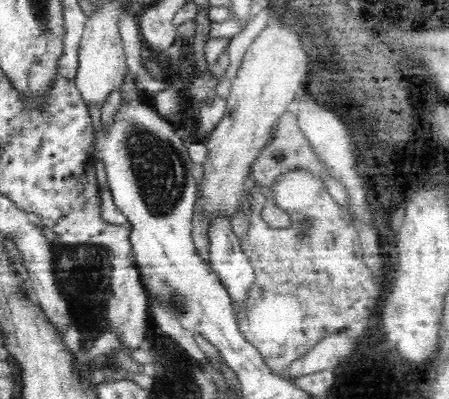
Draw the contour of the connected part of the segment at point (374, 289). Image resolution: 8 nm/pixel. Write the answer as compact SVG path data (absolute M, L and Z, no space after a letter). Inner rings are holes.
M293 170L280 176L273 184L273 201L290 215L290 228L270 228L261 215L268 197L264 196L262 187L258 185L249 191L252 195L252 198L247 199L250 225L241 240L241 247L254 267L255 279L249 288L245 311L237 321L240 332L258 349L272 372L284 378L286 368L314 348L322 338L339 332L352 320L374 317L382 287L362 259L359 236L356 229L350 228L352 219L348 211L334 201L320 175L306 170Z

